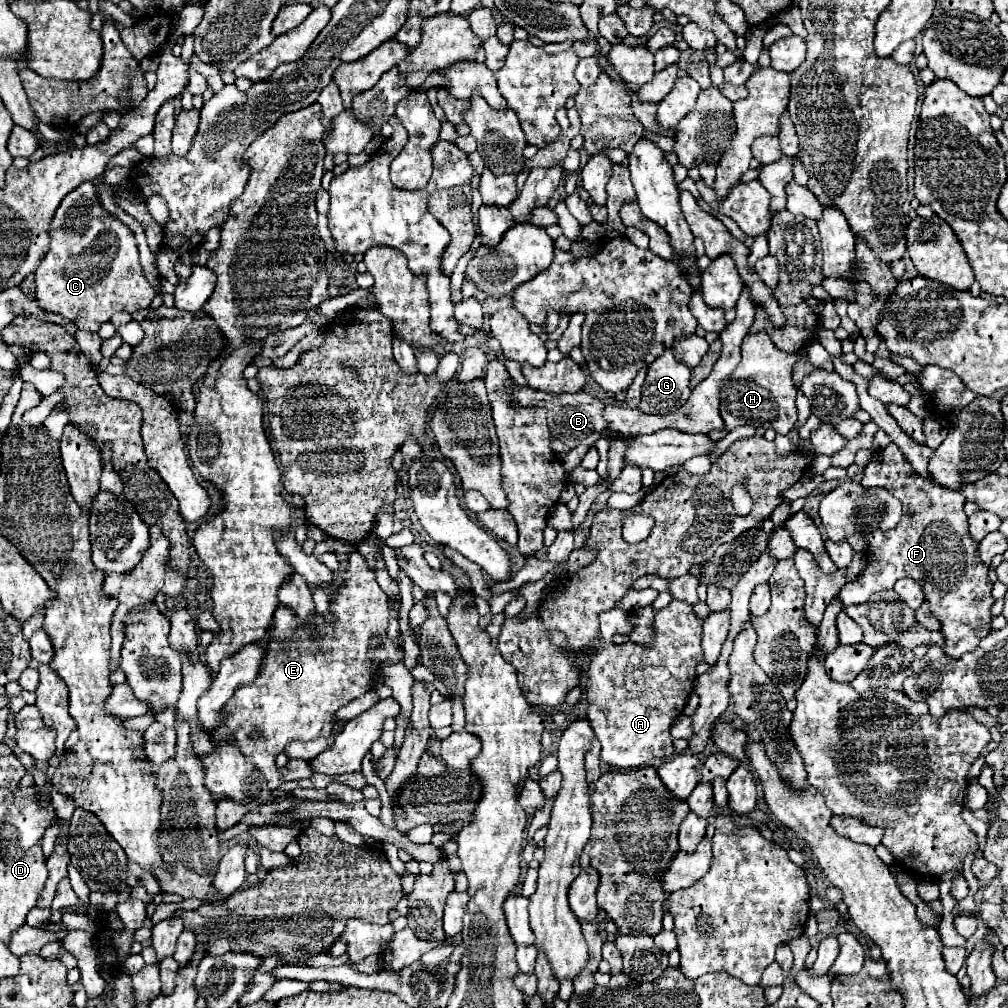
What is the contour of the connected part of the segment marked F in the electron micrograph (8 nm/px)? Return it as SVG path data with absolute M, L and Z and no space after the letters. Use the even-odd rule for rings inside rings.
M894 444L886 446L882 452L876 454L874 464L870 462L866 466L864 480L860 484L864 488L886 488L886 490L890 490L890 494L902 502L904 514L902 514L902 520L898 522L898 526L892 530L868 530L868 528L860 530L868 540L868 548L864 552L864 558L868 564L854 582L848 582L840 590L840 598L842 598L844 606L862 604L876 592L892 590L896 580L912 578L922 586L924 600L930 604L932 614L942 624L940 632L946 640L946 646L944 646L946 656L960 658L964 652L974 650L980 644L980 640L990 632L990 620L992 620L990 608L994 604L994 598L992 598L992 582L988 580L988 566L980 560L978 542L974 542L970 532L968 532L968 516L964 514L966 498L960 492L948 492L946 488L934 486L930 480L916 476L916 472L904 460L900 448Z

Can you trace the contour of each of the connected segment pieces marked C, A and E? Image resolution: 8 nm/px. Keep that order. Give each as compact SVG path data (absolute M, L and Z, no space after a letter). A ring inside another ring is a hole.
M84 182L62 200L48 234L50 248L36 268L36 296L44 310L64 316L80 330L98 332L114 312L136 312L152 304L156 290L142 272L134 234L100 206L94 184Z
M672 600L666 608L654 614L654 640L650 646L626 642L624 646L616 646L612 642L594 640L592 642L592 660L586 670L586 700L588 712L586 718L602 744L600 758L602 762L618 768L640 768L650 766L660 760L670 760L674 756L670 726L682 714L696 680L696 666L704 660L702 652L702 624L694 616L690 604Z
M360 552L350 554L344 586L332 590L330 612L336 618L334 622L318 614L314 620L302 622L292 608L282 604L276 608L260 664L262 672L234 692L226 704L226 724L216 732L216 740L230 740L234 736L244 756L260 768L272 790L280 784L280 770L274 758L286 744L292 740L328 738L336 724L336 710L368 692L368 684L376 678L382 664L404 660L402 648L386 636L388 598ZM316 634L320 642L316 642ZM372 638L380 638L380 642L372 644Z

